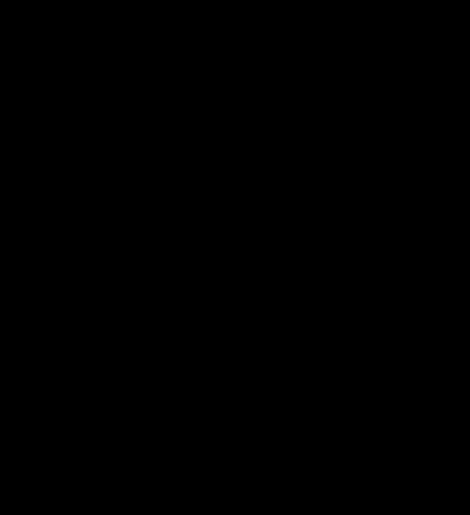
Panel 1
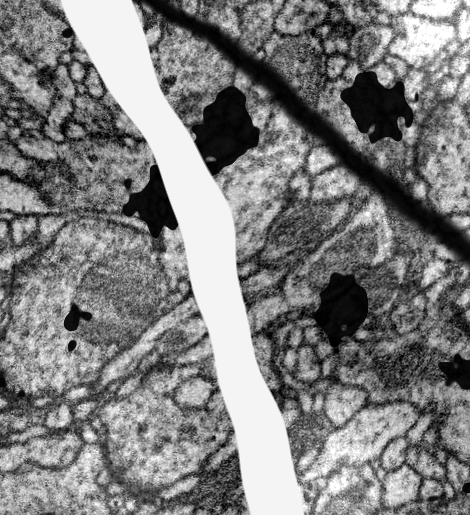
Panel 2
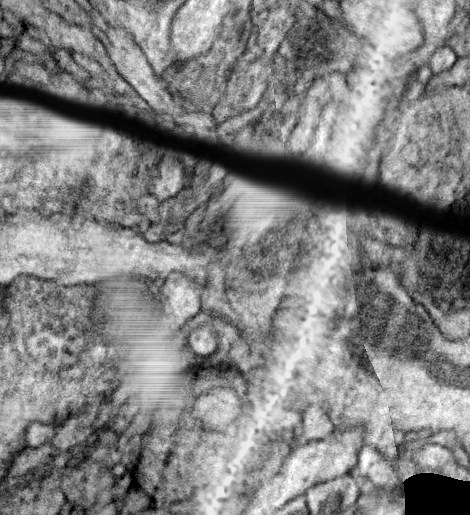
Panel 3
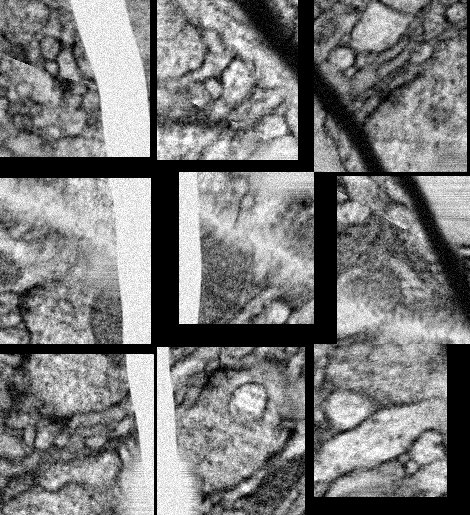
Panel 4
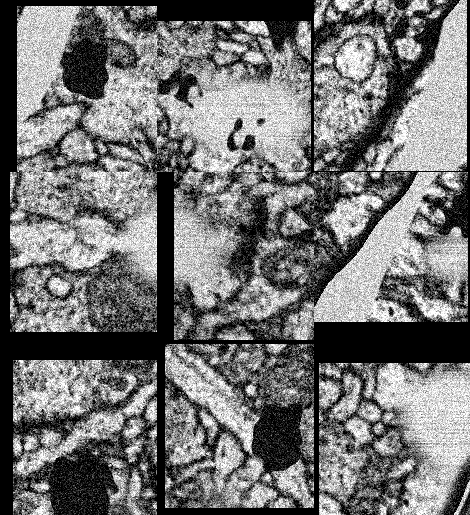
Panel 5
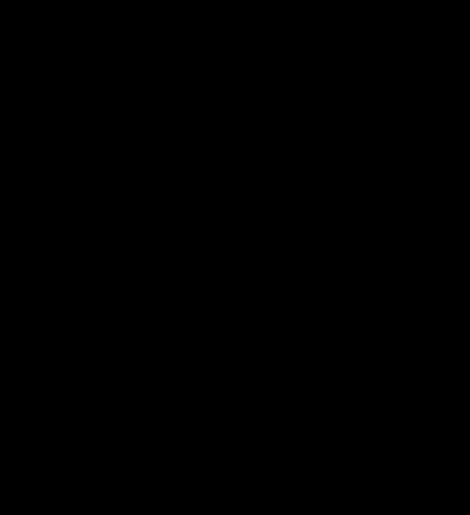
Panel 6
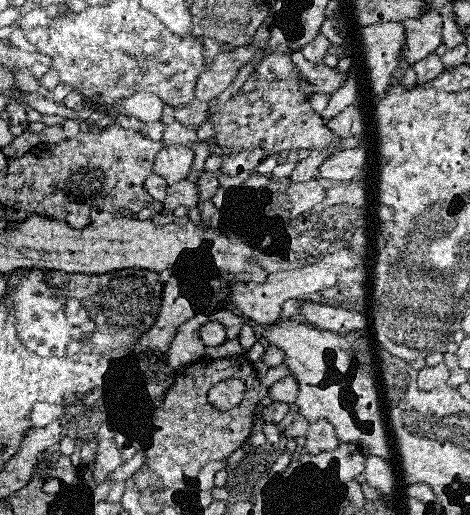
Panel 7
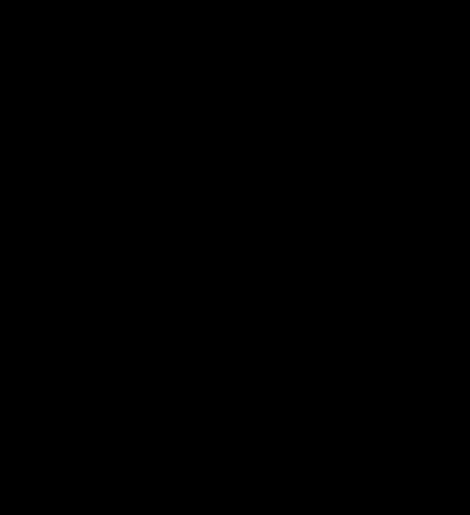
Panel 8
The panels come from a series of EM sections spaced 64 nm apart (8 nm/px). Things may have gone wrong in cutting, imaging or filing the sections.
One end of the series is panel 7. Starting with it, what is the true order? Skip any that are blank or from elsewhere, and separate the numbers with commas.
7, 3, 5, 4, 2

